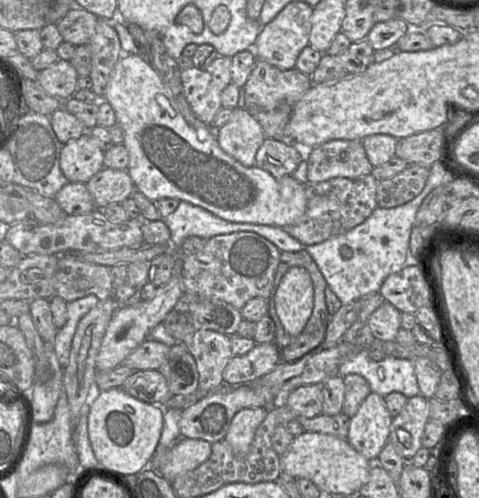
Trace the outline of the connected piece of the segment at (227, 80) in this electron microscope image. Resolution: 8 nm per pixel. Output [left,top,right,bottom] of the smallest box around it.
[181,56,231,126]

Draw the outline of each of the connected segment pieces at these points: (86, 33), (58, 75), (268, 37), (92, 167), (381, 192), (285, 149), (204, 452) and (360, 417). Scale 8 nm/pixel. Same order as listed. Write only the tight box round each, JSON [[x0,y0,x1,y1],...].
[[58,6,98,46],[37,59,78,101],[253,1,313,70],[60,132,104,184],[378,164,429,208],[255,138,309,178],[159,437,212,482],[346,392,392,463]]

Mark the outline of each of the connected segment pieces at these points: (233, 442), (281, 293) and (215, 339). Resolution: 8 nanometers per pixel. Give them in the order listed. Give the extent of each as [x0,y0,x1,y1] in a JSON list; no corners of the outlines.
[[224,407,268,454],[274,266,314,336],[182,330,234,393]]

